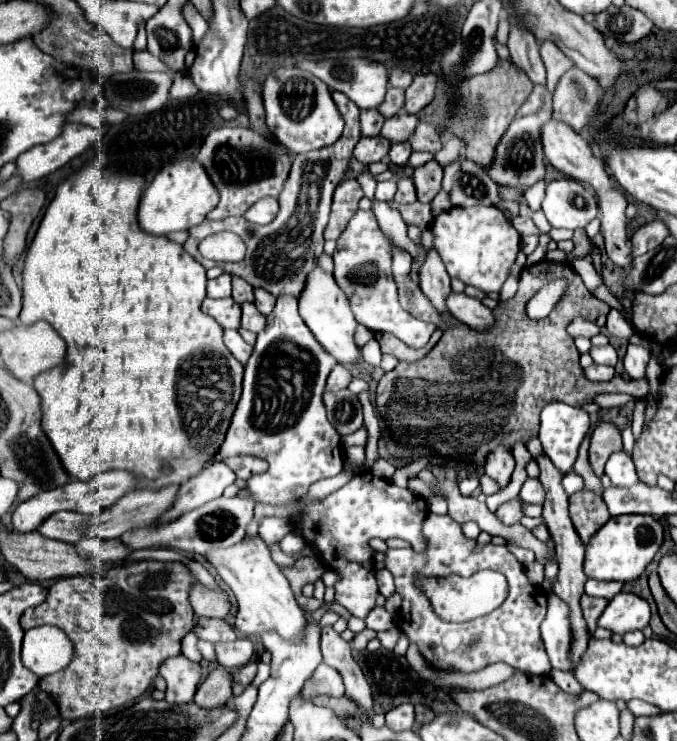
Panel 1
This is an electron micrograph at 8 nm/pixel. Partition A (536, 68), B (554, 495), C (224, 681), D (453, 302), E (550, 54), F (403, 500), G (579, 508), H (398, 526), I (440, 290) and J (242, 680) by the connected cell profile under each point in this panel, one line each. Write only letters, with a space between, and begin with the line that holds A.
A
B
C
D
E
F H
G
I
J

